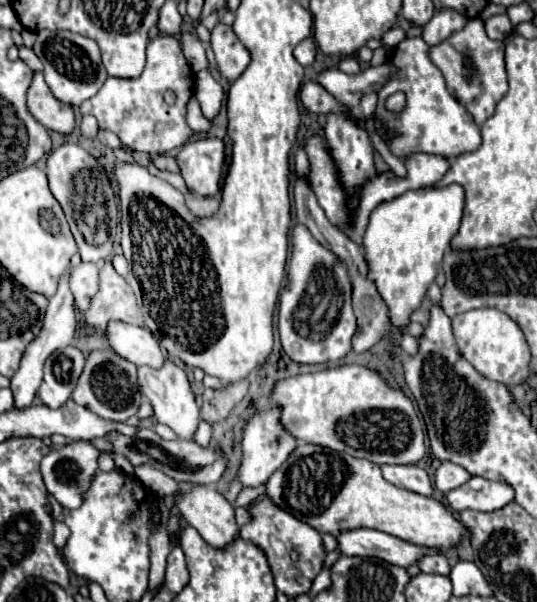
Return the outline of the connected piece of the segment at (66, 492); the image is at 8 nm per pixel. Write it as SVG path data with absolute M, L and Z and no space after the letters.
M72 441L60 449L52 449L40 463L42 479L48 489L56 497L56 501L66 509L76 509L80 505L80 493L88 489L88 481L92 481L92 473L98 471L98 455L100 451L94 449L88 441Z

